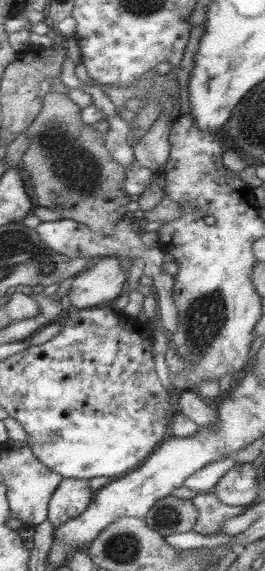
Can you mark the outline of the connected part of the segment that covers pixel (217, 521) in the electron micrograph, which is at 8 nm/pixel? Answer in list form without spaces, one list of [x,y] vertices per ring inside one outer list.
[[[213,493],[196,495],[191,499],[197,517],[191,531],[201,535],[218,535],[220,525],[229,517],[237,516],[244,511],[244,507],[223,505],[214,497]]]

